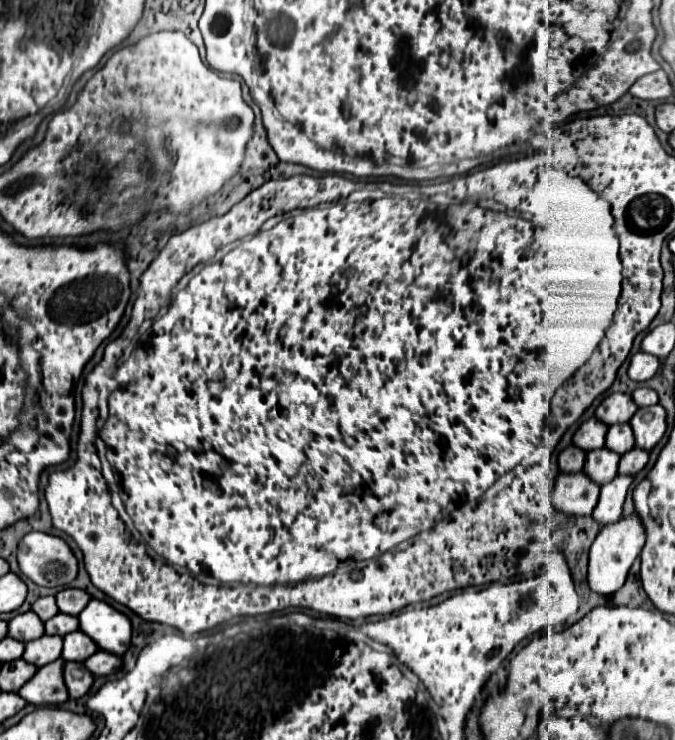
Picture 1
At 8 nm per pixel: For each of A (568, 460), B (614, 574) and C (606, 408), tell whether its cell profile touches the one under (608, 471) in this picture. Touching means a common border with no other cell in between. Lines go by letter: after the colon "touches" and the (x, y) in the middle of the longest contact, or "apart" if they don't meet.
A: touches (585, 460)
B: apart
C: apart

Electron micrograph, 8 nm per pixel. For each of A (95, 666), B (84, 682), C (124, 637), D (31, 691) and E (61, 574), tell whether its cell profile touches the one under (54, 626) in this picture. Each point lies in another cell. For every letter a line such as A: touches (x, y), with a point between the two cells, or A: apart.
A: apart
B: apart
C: touches (79, 622)
D: apart
E: apart

